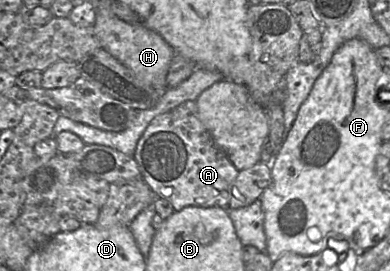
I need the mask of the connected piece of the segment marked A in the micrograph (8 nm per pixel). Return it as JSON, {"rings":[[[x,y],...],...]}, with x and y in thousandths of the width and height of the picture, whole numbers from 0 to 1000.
{"rings":[[[477,373],[397,432],[356,513],[344,583],[367,664],[403,727],[431,738],[449,779],[479,760],[582,768],[592,727],[592,686],[613,638],[587,583],[551,535],[541,498],[515,454],[500,373]]]}

